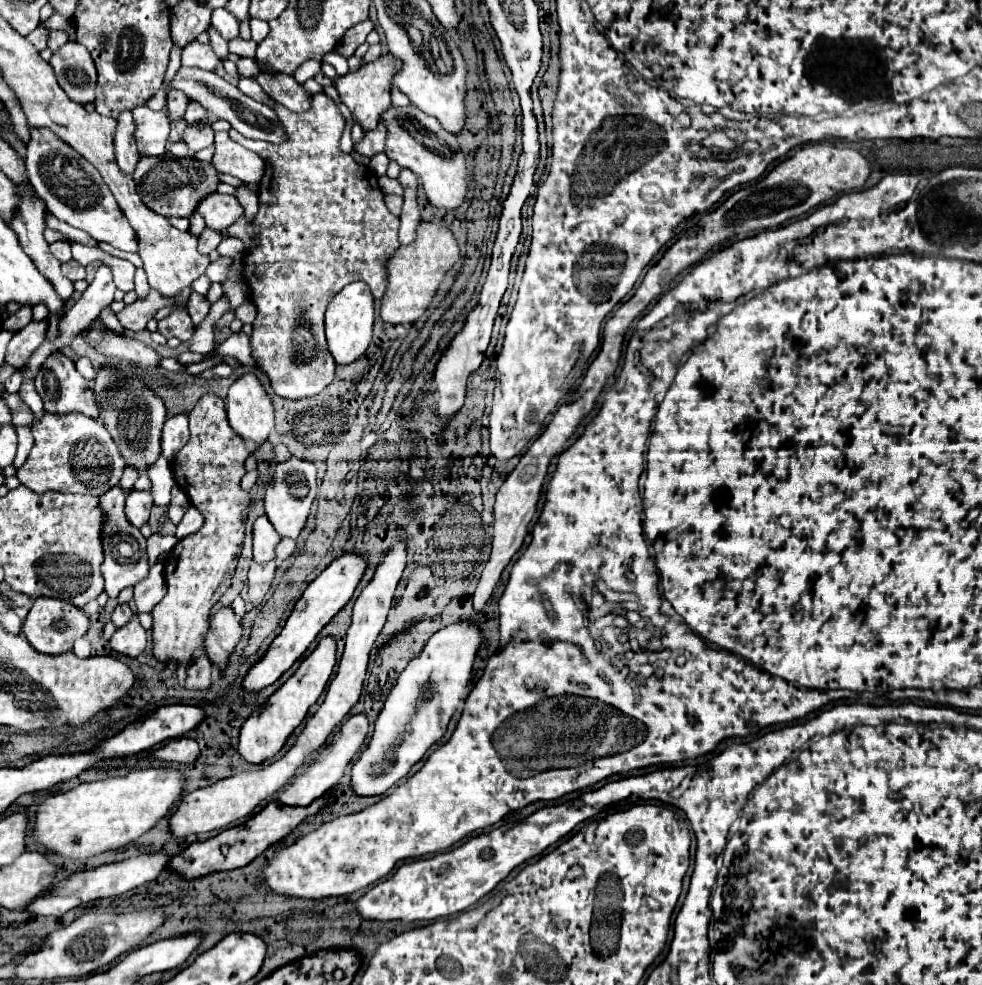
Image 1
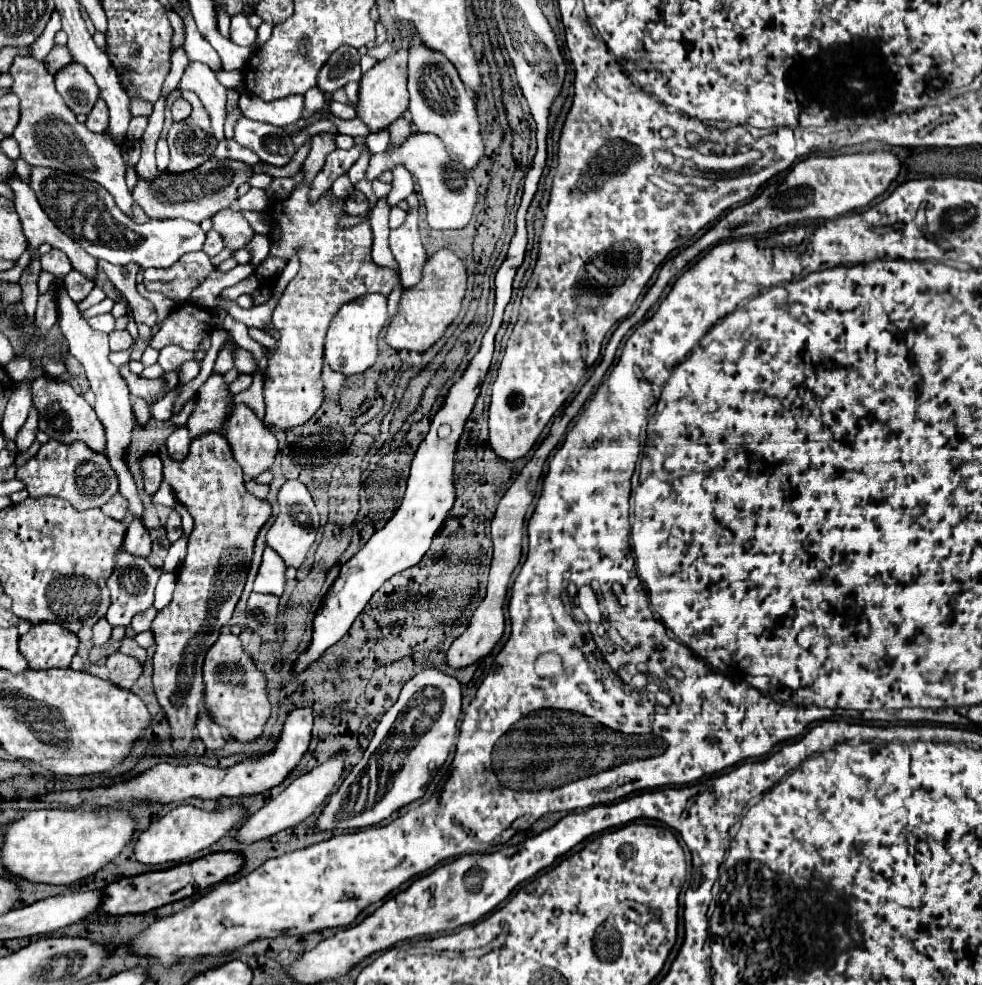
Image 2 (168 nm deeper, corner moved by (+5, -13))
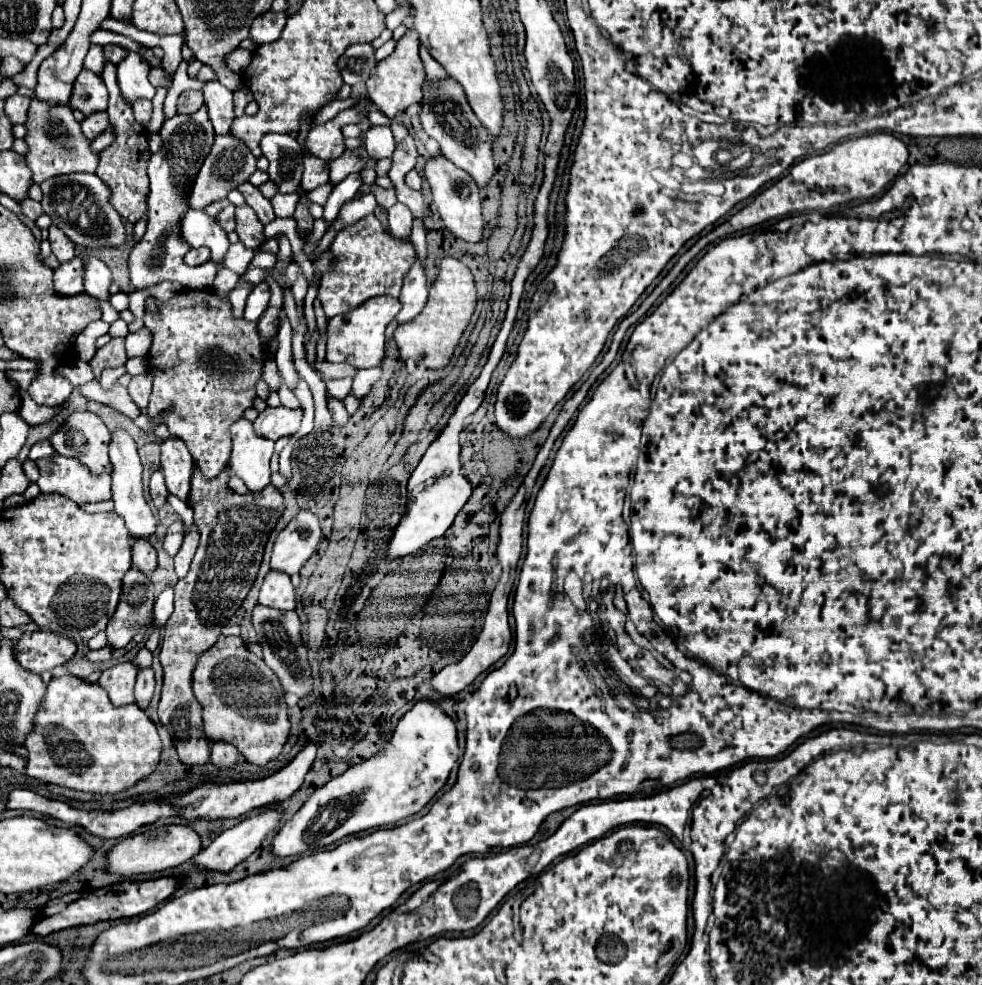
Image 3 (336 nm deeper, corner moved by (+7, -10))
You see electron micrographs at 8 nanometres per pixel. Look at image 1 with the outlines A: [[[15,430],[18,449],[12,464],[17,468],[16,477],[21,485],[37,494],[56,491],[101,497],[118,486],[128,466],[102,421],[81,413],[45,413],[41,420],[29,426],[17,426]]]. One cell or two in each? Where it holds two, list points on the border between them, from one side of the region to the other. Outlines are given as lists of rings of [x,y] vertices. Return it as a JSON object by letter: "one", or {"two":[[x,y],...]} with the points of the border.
{"A":{"two":[[32,425],[32,447],[24,462],[17,469]]}}

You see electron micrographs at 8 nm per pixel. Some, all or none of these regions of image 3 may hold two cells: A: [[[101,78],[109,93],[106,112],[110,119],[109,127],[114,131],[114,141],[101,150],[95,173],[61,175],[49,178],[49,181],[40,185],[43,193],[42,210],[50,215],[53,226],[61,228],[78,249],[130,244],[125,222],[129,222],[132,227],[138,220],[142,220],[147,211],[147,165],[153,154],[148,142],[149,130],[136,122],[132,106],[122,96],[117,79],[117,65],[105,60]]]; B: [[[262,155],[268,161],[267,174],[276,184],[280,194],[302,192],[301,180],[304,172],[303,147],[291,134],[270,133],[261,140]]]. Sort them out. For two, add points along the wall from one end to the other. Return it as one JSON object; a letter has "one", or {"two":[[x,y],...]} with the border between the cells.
{"A":{"two":[[95,173],[109,192],[108,200],[110,205],[125,221]]},"B":"one"}

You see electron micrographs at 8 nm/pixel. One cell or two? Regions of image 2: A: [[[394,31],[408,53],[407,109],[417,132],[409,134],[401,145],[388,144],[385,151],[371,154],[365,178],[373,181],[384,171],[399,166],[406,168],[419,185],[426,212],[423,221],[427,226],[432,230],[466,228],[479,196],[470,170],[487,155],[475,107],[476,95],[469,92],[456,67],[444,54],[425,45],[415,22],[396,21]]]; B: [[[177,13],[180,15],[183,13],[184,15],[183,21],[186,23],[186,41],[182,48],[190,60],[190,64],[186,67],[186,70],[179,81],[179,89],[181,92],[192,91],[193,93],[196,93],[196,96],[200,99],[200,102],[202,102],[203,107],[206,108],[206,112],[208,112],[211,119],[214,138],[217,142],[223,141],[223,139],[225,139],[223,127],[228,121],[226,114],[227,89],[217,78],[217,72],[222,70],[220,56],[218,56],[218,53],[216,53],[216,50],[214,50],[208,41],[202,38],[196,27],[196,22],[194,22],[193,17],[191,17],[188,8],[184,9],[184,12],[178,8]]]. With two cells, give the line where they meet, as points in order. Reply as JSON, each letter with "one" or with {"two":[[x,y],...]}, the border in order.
{"A":{"two":[[417,132],[431,132],[435,134],[441,141],[447,154],[469,170]]},"B":{"two":[[190,62],[193,60],[201,61],[216,72]]}}

